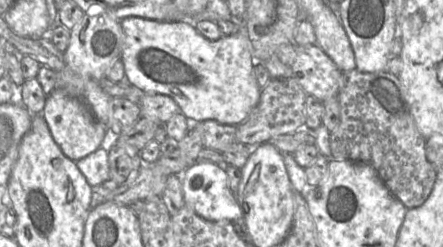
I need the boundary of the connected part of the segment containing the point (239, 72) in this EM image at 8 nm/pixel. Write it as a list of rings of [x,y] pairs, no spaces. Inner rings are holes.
[[[245,16],[237,22],[239,29],[236,33],[228,36],[221,36],[217,40],[209,40],[202,36],[195,28],[192,21],[154,21],[139,17],[127,17],[120,21],[123,30],[123,44],[121,60],[124,64],[125,75],[128,81],[134,86],[141,89],[146,94],[162,94],[171,97],[181,109],[181,113],[187,117],[190,122],[205,120],[215,120],[224,125],[239,125],[252,112],[259,102],[261,88],[258,86],[254,76],[254,65],[256,60],[251,52],[251,43],[249,40],[248,30],[245,24]]]

